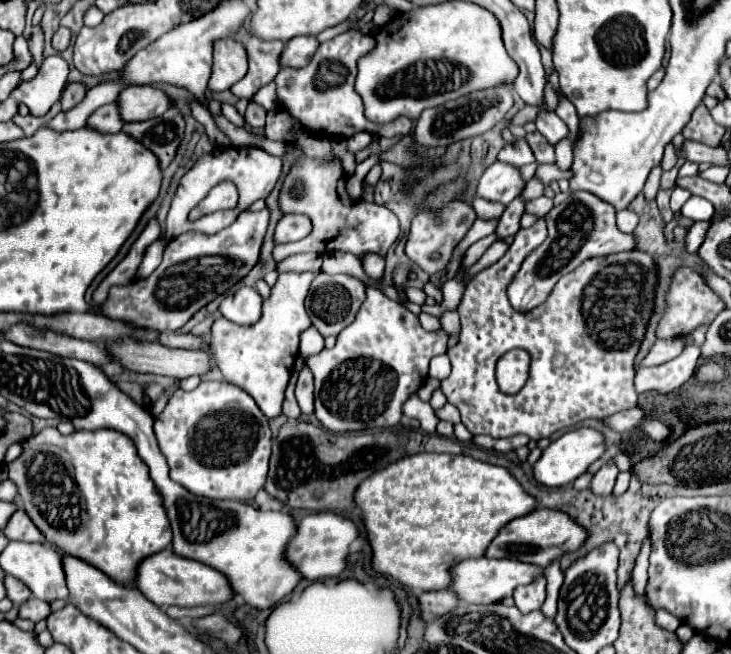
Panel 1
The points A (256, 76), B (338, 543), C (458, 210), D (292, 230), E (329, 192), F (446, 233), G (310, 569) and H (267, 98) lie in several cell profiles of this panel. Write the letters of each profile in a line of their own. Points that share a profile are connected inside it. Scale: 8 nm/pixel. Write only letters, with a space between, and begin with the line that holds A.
A
B G
C F
D
E
H

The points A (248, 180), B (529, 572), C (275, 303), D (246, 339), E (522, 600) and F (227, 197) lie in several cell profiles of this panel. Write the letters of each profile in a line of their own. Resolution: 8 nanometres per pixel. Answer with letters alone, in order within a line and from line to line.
A
B
C D
E
F

